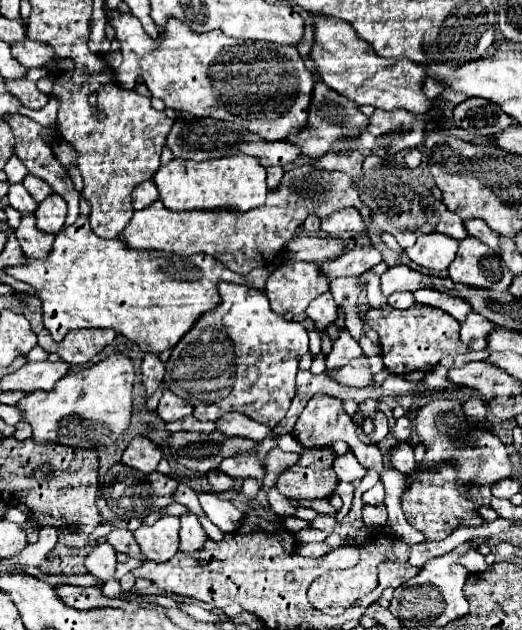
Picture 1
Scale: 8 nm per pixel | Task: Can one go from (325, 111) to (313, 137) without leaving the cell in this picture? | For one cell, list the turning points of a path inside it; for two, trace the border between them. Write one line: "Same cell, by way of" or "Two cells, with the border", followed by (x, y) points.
Same cell, by way of (323, 126)

